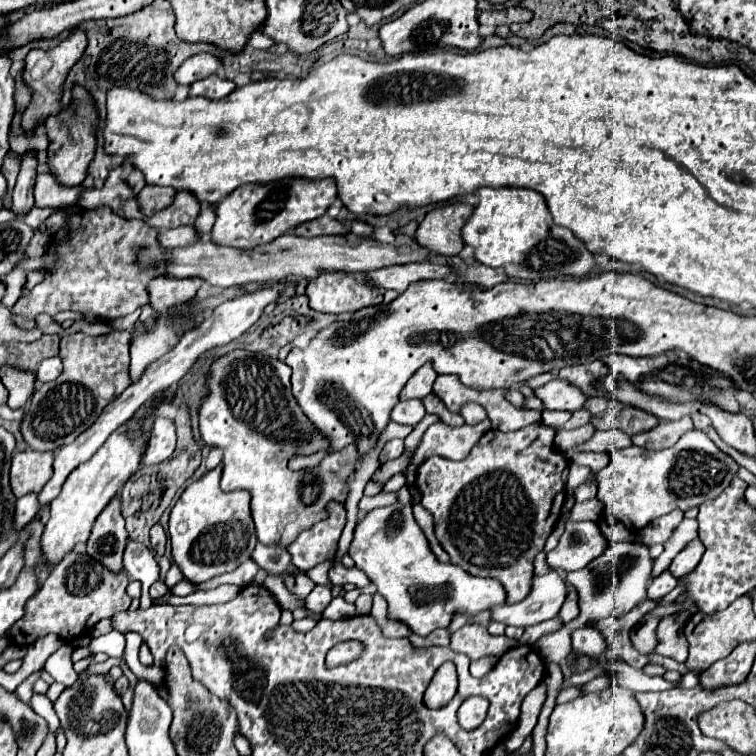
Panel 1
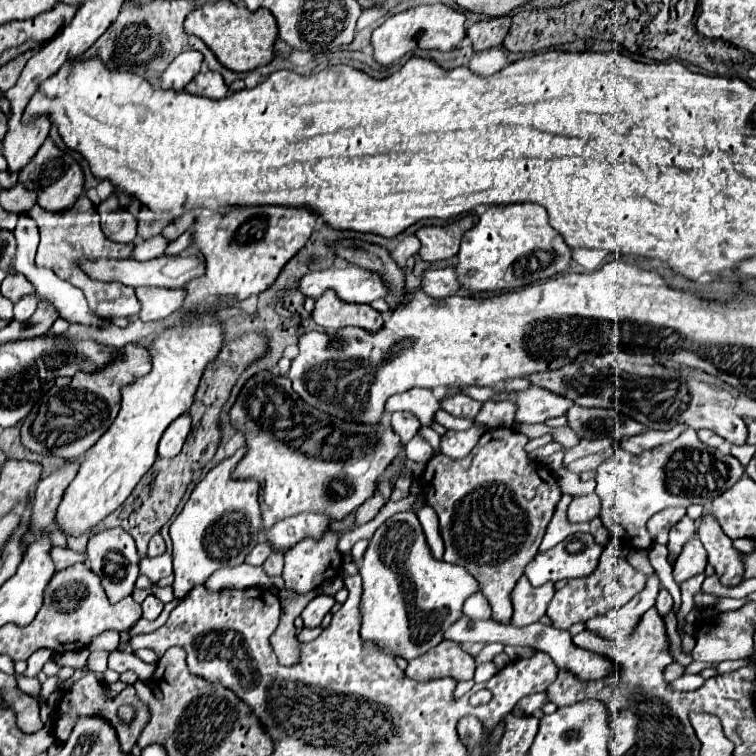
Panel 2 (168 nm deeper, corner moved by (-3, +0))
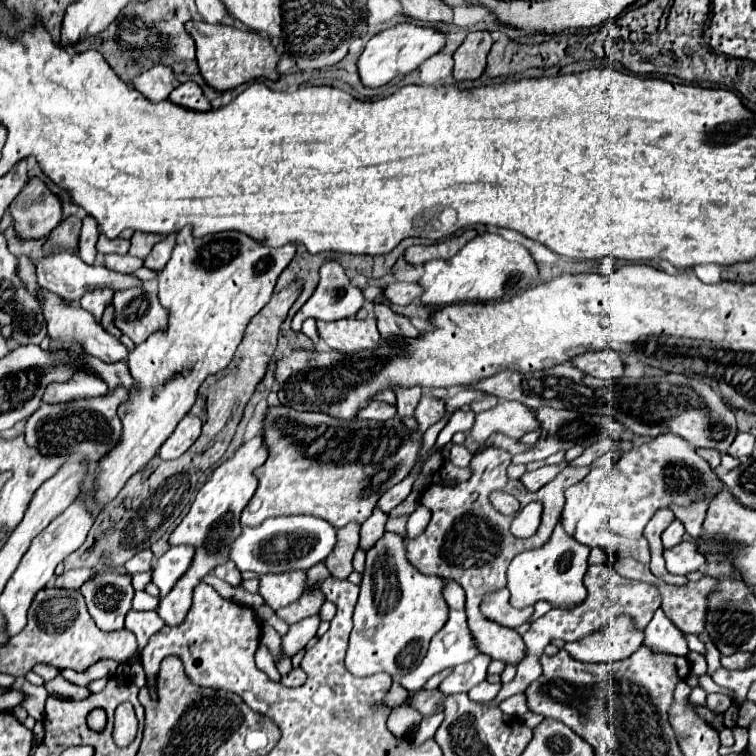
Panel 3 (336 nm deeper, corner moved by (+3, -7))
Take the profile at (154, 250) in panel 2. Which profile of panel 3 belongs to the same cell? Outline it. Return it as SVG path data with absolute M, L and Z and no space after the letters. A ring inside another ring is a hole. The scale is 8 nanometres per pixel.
M104 255L104 267L116 273L134 273L142 267L142 261L132 255Z

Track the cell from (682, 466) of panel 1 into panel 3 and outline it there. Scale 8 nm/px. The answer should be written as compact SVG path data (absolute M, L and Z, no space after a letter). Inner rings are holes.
M672 433L640 441L626 451L622 459L612 465L610 475L606 479L604 477L606 475L592 475L568 489L576 495L576 499L566 499L566 503L570 501L580 509L574 539L590 549L600 547L608 555L634 557L640 563L648 563L650 559L644 527L658 509L672 503L688 505L696 499L714 497L722 487L718 475L694 451L694 447Z

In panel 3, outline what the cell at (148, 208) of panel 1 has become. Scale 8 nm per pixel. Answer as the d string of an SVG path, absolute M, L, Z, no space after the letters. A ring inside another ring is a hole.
M136 231L132 235L132 247L130 247L130 255L138 257L138 259L146 259L146 255L152 251L152 247L166 239L166 235L152 235L152 233L140 233Z

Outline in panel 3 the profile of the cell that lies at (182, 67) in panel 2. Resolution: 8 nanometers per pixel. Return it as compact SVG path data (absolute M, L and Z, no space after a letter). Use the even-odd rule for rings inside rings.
M160 65L160 67L152 67L152 69L142 71L140 75L136 75L136 79L132 79L130 85L136 91L140 91L146 99L158 103L158 101L168 99L168 93L174 89L172 83L174 83L172 69Z

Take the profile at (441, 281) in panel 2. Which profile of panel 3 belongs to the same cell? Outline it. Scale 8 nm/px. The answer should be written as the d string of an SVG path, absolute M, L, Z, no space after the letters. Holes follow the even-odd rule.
M388 283L382 287L382 295L388 303L396 305L410 305L414 299L418 299L422 293L422 287L416 287L416 283Z

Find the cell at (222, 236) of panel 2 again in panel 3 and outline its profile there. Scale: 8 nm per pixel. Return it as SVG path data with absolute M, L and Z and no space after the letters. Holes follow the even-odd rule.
M184 227L176 235L172 257L158 275L158 297L168 311L168 331L150 335L130 351L128 367L136 383L128 403L118 411L124 425L122 439L100 459L100 471L94 481L94 495L100 505L110 503L128 477L158 453L160 445L194 405L200 383L232 361L250 319L270 301L276 279L292 261L294 251L294 245L270 249L234 231L194 239L190 227Z

